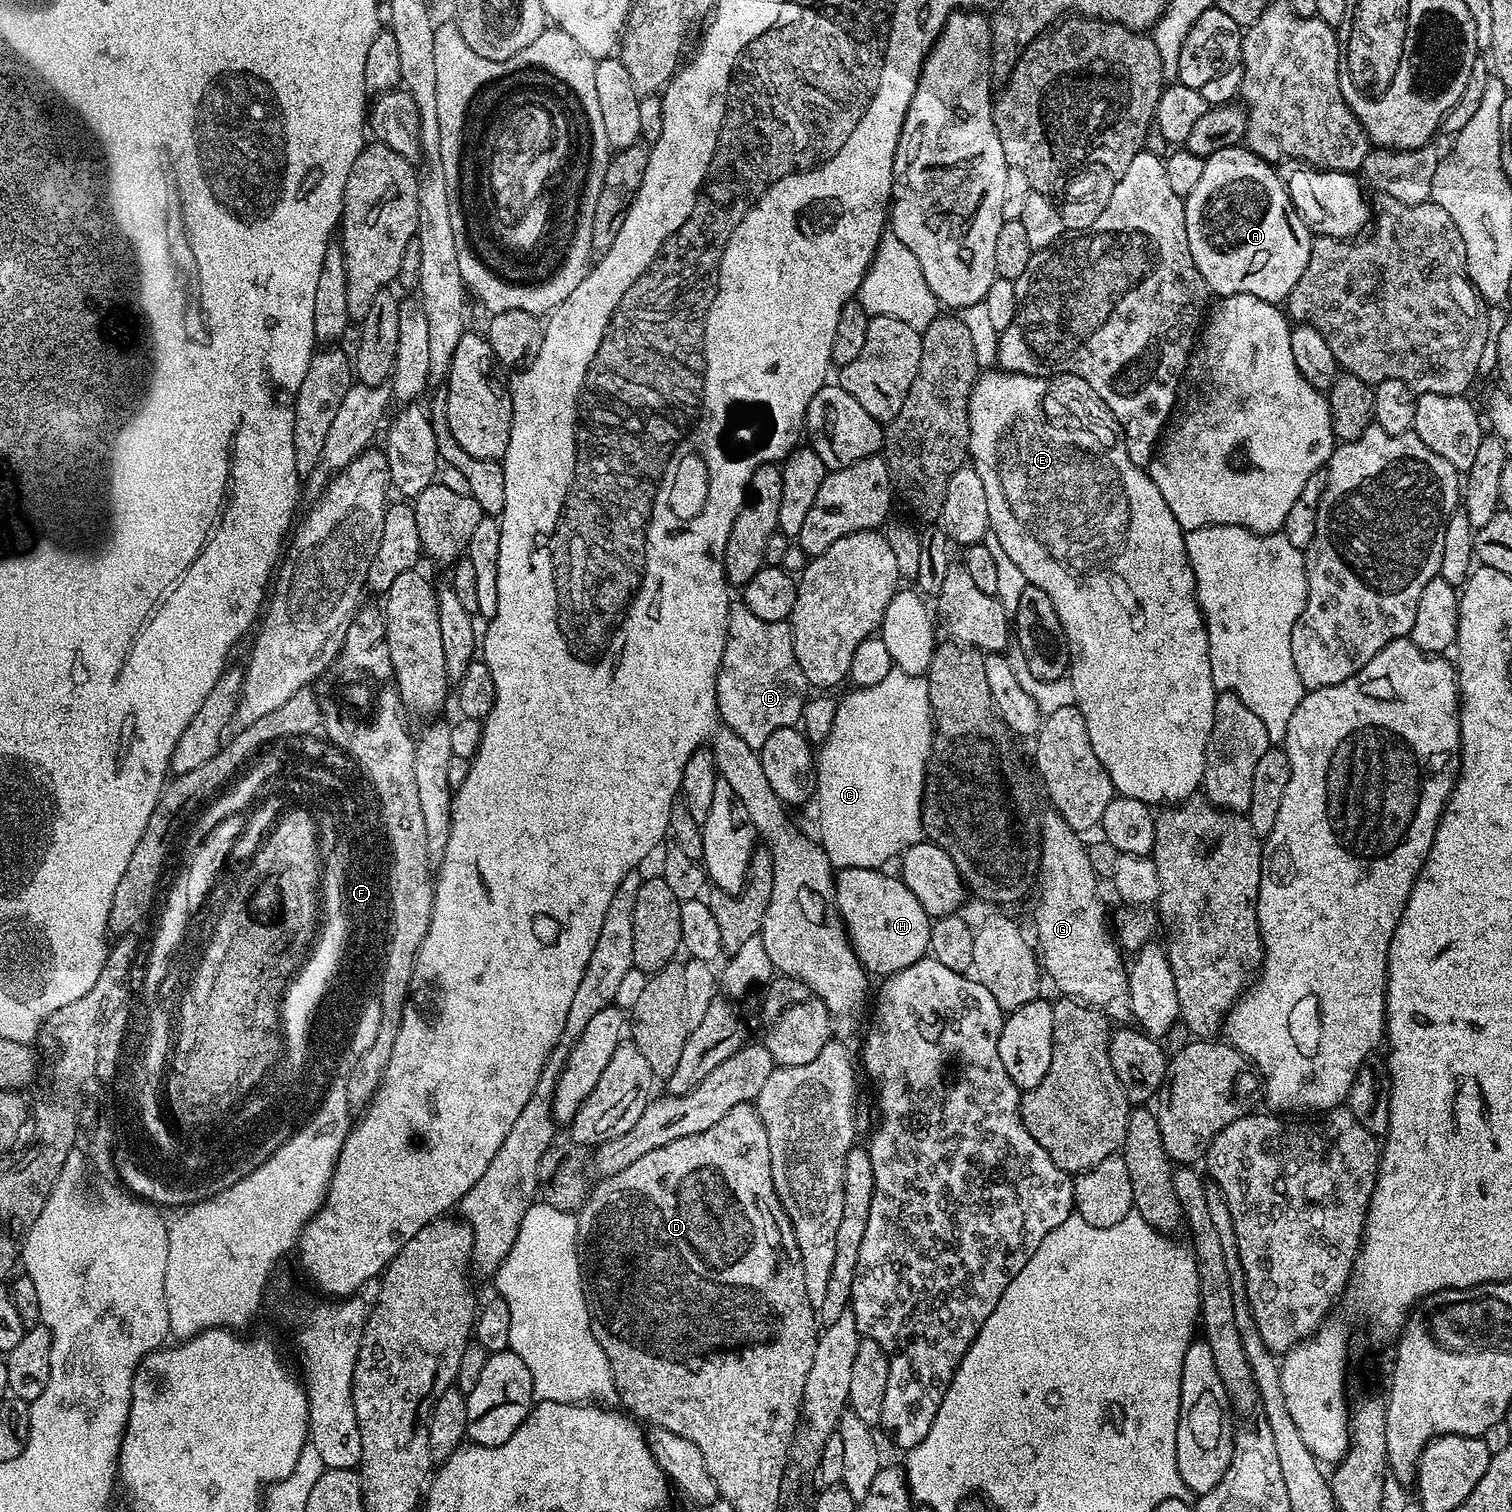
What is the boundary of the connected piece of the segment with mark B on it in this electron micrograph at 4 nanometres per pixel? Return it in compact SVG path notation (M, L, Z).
M743 602L733 603L728 610L728 637L716 679L716 709L720 711L722 723L734 730L746 746L759 750L774 730L801 723L809 699L810 685L794 658L791 623L788 620L762 622L762 618L750 614Z

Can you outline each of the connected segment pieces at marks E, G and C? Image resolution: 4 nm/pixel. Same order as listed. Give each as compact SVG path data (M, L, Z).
M984 370L977 375L968 399L968 455L970 467L978 474L982 490L986 490L989 529L1001 542L1007 557L1025 575L1027 583L1045 592L1050 602L1054 602L1054 610L1058 610L1058 622L1062 622L1068 643L1070 659L1067 675L1073 684L1075 707L1080 709L1086 722L1086 734L1090 734L1090 746L1094 746L1098 762L1102 762L1106 774L1110 774L1113 789L1119 795L1138 798L1138 802L1149 806L1175 806L1195 795L1204 783L1206 746L1214 726L1214 706L1218 695L1210 670L1204 615L1196 601L1196 579L1188 561L1185 529L1180 528L1178 518L1170 514L1166 498L1162 498L1147 471L1130 462L1124 434L1114 414L1080 376L1027 376L1003 370Z
M1054 810L1041 815L1038 820L1040 834L1040 871L1038 892L1040 905L1036 908L1036 940L1039 963L1043 971L1056 983L1056 988L1065 997L1079 1000L1104 1013L1112 1022L1132 1020L1130 990L1128 989L1128 968L1122 949L1110 931L1110 916L1104 913L1104 900L1100 897L1101 881L1090 866L1088 849L1081 833L1076 832Z
M894 670L886 674L874 686L865 688L853 687L844 697L839 697L834 714L834 726L830 726L830 734L823 744L819 745L815 757L816 789L814 800L820 803L820 836L818 842L824 848L826 858L832 863L833 869L841 868L878 868L883 869L887 860L895 861L910 846L921 843L924 834L924 779L928 776L930 757L932 754L932 707L930 706L930 690L924 676L911 676L905 672Z

